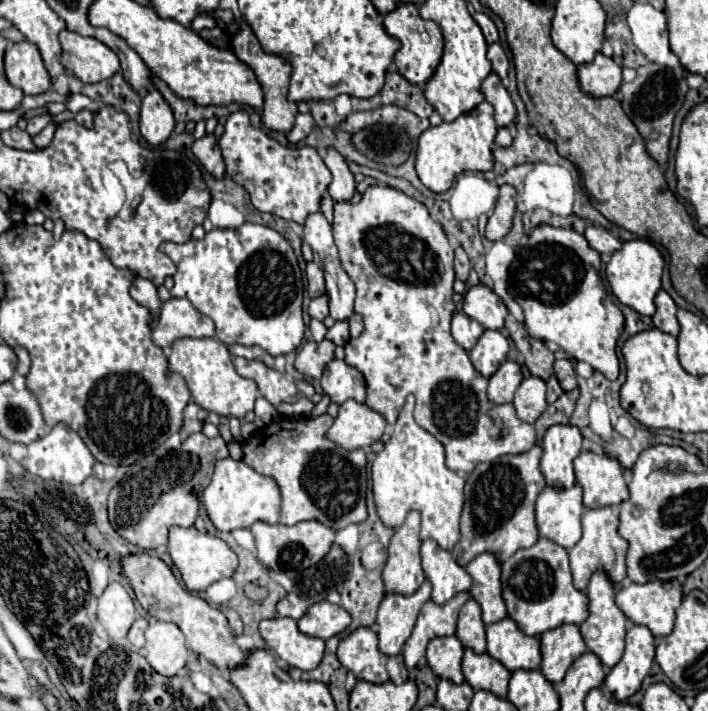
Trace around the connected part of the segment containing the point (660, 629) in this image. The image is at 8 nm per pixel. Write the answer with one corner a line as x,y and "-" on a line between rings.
676,579
672,581
652,581
652,583
630,583
628,587
616,593
616,605
636,625
646,625
654,637
666,637
674,627
674,611
682,601
682,587

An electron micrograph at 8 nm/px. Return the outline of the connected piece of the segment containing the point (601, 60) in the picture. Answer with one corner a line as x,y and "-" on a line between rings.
596,53
592,63
578,65
578,81
590,97
610,97
622,85
622,67
602,53

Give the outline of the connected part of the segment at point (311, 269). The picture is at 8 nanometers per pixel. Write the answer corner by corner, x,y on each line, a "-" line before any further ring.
310,261
306,265
306,279
308,279
308,295
310,297
320,297
326,293
326,287
324,287
324,273
322,269

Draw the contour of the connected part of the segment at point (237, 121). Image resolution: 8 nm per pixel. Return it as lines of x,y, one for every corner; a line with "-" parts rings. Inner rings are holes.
236,111
228,117
218,145
228,177
248,191
250,201
258,211
296,221
300,225
310,213
320,211
320,201
332,181
332,175
314,147
282,147
262,129
254,127
246,111

